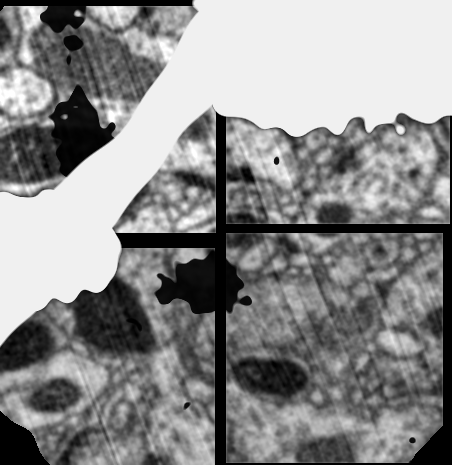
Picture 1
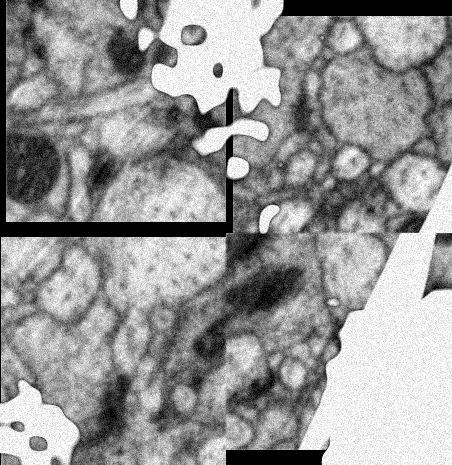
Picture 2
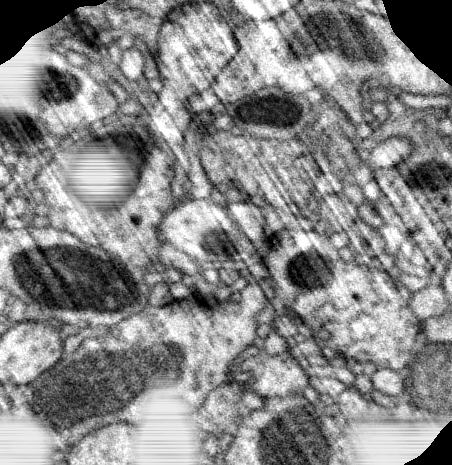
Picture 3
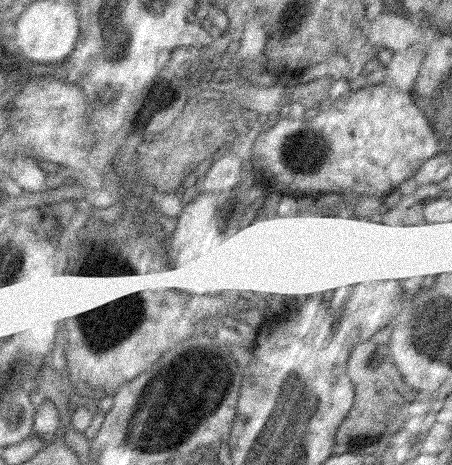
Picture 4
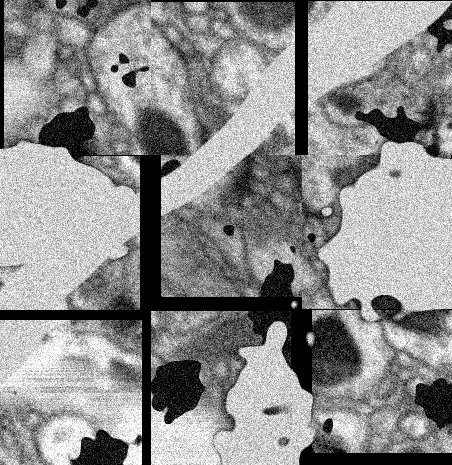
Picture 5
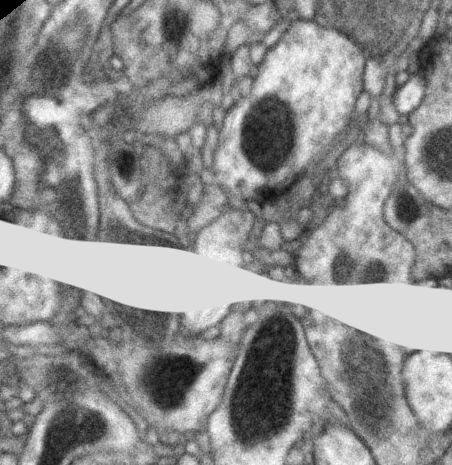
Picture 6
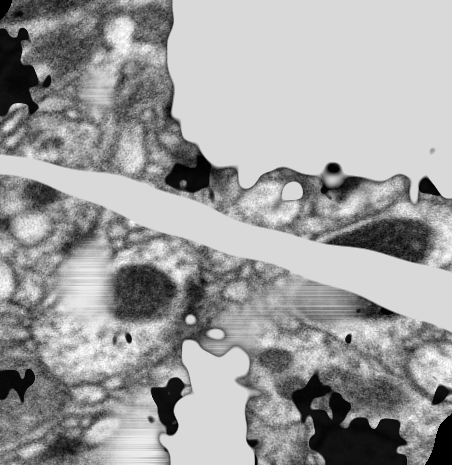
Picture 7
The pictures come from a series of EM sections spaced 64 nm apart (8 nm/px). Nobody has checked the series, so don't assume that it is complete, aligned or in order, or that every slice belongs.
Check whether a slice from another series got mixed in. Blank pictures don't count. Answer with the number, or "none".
2

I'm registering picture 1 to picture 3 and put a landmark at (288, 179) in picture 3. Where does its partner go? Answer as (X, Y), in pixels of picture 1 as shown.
(288, 302)

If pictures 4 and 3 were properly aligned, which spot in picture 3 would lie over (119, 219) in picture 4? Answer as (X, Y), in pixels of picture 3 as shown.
(159, 151)

